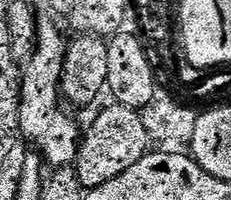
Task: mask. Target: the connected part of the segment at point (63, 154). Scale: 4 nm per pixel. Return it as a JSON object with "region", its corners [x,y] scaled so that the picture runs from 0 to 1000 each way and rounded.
{"region":[[[177,105],[160,125],[156,250],[143,280],[95,350],[95,405],[87,415],[87,640],[82,665],[104,670],[143,710],[134,720],[186,805],[225,840],[294,840],[329,805],[333,770],[346,765],[355,705],[355,650],[329,635],[329,610],[260,535],[268,515],[260,390],[273,380],[273,330],[286,265],[294,265],[299,215],[260,175],[260,150],[225,110]]]}

